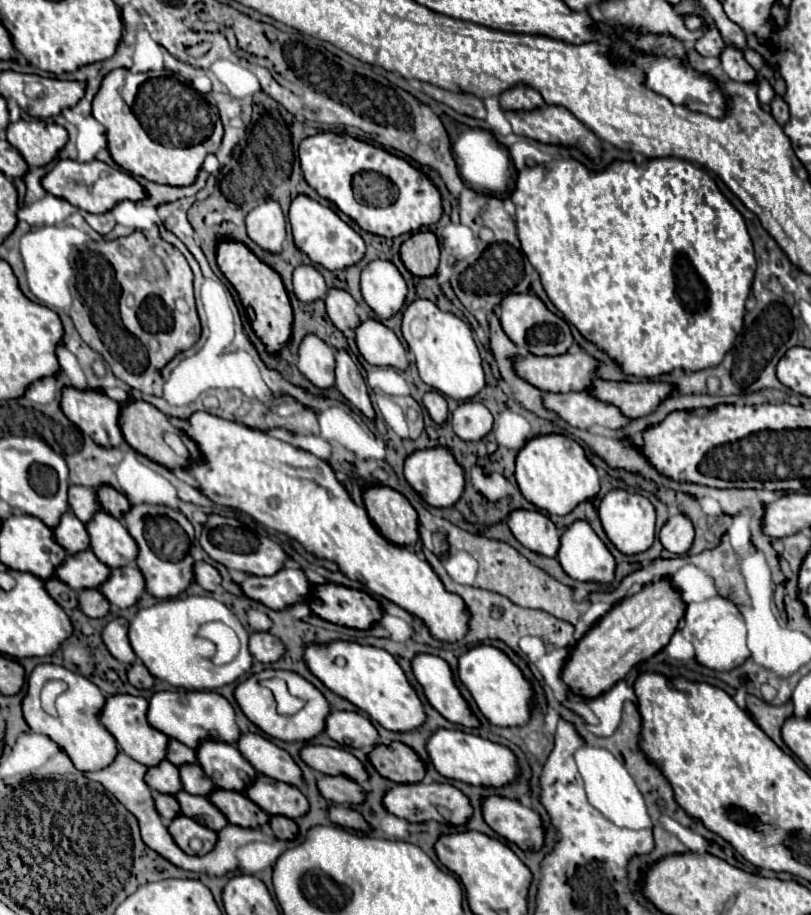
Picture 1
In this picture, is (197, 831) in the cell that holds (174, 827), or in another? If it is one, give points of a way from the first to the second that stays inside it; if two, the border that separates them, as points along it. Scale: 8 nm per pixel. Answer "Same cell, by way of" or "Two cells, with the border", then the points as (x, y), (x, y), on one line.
Same cell, by way of (186, 822)

